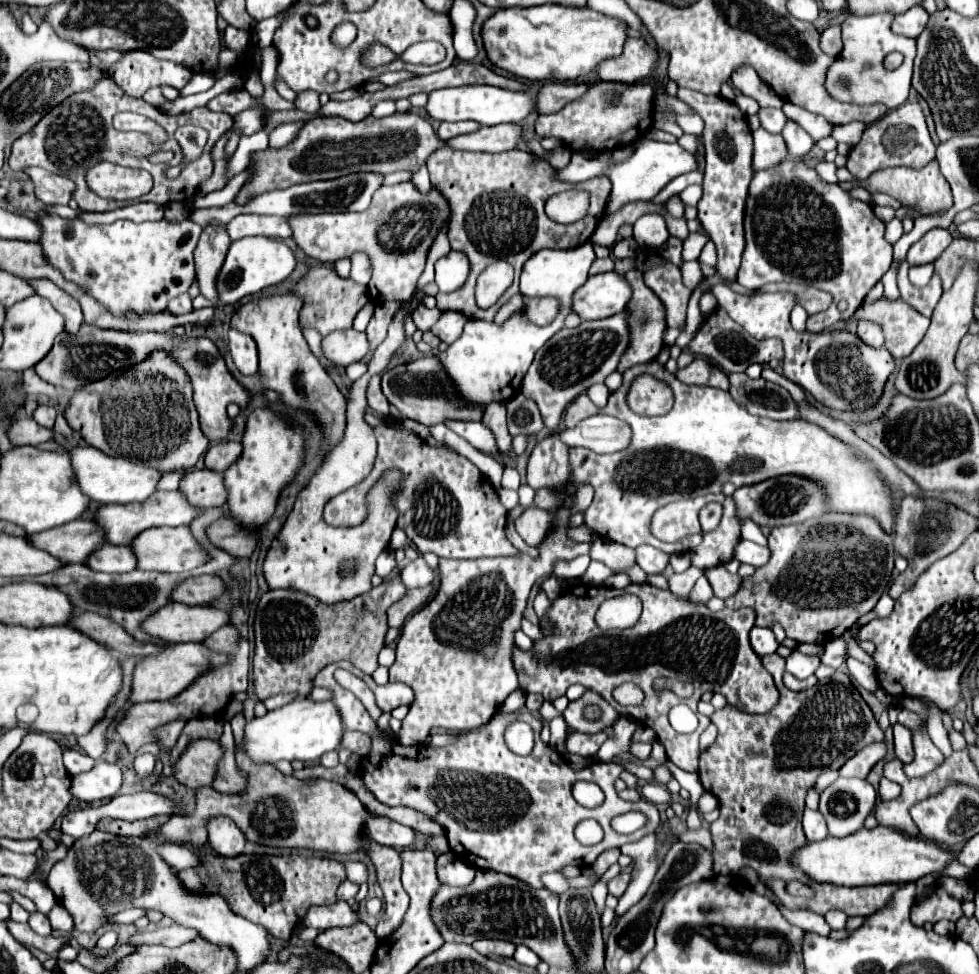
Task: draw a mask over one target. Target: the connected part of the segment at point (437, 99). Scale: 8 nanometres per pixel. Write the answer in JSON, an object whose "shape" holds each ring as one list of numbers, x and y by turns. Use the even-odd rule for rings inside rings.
{"shape":[[466,85,452,89,438,89,428,95,426,115,436,121,478,121,480,125,518,123,534,109,534,95,530,91,506,91,492,85]]}

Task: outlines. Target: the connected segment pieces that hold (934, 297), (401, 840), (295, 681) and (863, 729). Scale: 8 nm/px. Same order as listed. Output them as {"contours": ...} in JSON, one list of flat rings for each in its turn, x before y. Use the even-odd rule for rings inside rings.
{"contours":[[[905,260,897,271,897,284,900,296,908,305,912,305,912,309,922,313,924,317,930,317,934,307,936,307,936,303,938,303,938,299,940,299,940,295,942,295,940,277,936,277,936,273,934,273,926,287,914,287,908,277,909,267]],[[370,817,366,827,364,827,364,833,382,843,382,845,388,845,388,847,394,847,394,849,406,849,406,847,414,847,414,841,416,841,416,833,406,827,406,825,400,825,388,817]],[[398,577,384,581,352,601,326,605,320,599,296,589,266,591,258,603,254,619,254,695,264,701,278,693,298,691,306,697,314,675,334,661,350,661,360,671,372,675,378,667,378,653,384,647,386,609,406,593],[316,613,316,617,314,617]],[[778,653,762,657,764,667,770,671,770,675,776,681,776,687,780,689,780,701,776,703,776,709,766,715,750,715,740,709,734,709,732,705,726,705,710,717,712,723,718,727,716,741,706,749,706,755,700,755,700,781,706,791,710,791,718,799,720,817,710,825,710,833,714,837,714,871,718,875,736,875,742,867,752,867,760,873,762,881,768,881,772,877,780,877,784,881,804,881,810,883,816,891,816,897,810,899,810,907,816,913,826,913,828,909,840,909,846,915,862,915,868,917,882,909,890,895,898,889,898,885,868,885,868,887,838,887,830,883,816,883,808,881,808,877,792,867,790,855,806,845,806,837,802,831,802,811,804,811,804,797,806,787,814,785,818,775,826,769,840,769,850,757,854,757,862,747,882,741,884,733,878,727,878,721,874,719,870,707,860,697,856,687,852,685,850,677,842,671,836,671,834,679,818,681,808,691,788,691,782,685,784,675,784,659]]]}

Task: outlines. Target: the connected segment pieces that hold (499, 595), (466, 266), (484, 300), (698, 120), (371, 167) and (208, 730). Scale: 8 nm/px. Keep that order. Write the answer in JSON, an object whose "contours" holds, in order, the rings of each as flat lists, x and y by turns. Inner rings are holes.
{"contours":[[[580,485,576,489,576,503,574,507,562,509,556,513,558,527,554,533,546,537,546,541,538,547,540,557,532,559,524,553,518,557,494,557,494,559,470,559,470,561,454,561,454,559,440,559,440,587,432,601,428,601,420,611,416,611,408,621,402,625,402,635,396,643,396,661,390,667,390,681,400,681,412,687,416,699,410,705,408,715,402,721,402,729,396,733,402,745,416,745,428,739,432,729,446,729,446,731,472,731,476,727,486,725,492,715,498,711,502,701,518,689,518,675,512,665,512,647,514,647,514,631,520,629,520,619,530,595,532,585,552,575,552,567,556,559,576,559,578,555,588,555,592,543,574,543,566,537,568,517,578,513,590,505,594,491,590,485]],[[450,251,446,257,436,261,436,283,441,292,451,292,459,289,470,273,470,261,464,253]],[[500,261,488,265,488,269,484,269,478,277,476,303,482,307,494,305,496,299,510,287,510,283,512,283,512,265,506,267]],[[678,115,678,125,684,129,684,133,694,133,700,135,704,129,704,121,700,115]],[[394,113,384,119,366,117,364,121,352,123,342,117,318,117,296,133,296,137,280,149,264,149,252,153,250,169,252,177,242,185,234,203,246,205,260,193,272,189,288,189,288,185,312,183,318,179,336,179,348,173,380,173,388,175,394,171,416,173,428,159,430,153,444,147,430,127,430,123,414,113]],[[196,717,196,721,188,721,184,731,178,737,178,743,172,749,172,761,180,757,186,745,194,739,220,739,222,735,222,719,218,717]]]}

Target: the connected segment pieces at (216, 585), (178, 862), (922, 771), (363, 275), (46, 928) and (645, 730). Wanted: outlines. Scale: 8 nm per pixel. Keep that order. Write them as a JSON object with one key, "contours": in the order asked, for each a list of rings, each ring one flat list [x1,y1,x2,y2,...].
{"contours":[[[216,575,188,577,180,585,176,585,176,593,172,593,172,603,204,605,210,599,220,597,222,591,224,591,224,583]],[[162,845,160,847,160,855,166,863,170,863,176,871,182,871,182,869,190,869,190,867,196,867,200,865,200,859,190,853,186,847,176,847,176,845]],[[926,729,914,733,914,751,914,761,904,765,904,773,908,777,926,777,928,773,932,773,932,769,936,769,936,765,940,765,940,761,944,761,944,755,930,741]],[[354,253,352,257,352,279,356,281,356,283,368,283,368,277,372,275,372,265,370,265,370,261,368,261,368,255,366,253]],[[38,911,30,913,28,925,30,925,30,929,32,929,34,933,38,933,38,935,50,935,50,933,52,933,50,923,48,923,48,917,42,915,42,913,38,913]],[[639,727,632,737,632,742,646,742,654,743,656,740,656,733,649,727]]]}

